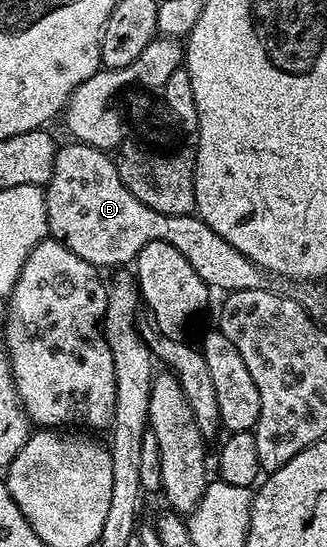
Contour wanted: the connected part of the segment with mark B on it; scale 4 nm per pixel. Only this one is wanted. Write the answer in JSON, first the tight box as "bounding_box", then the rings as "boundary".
{"bounding_box":[44,140,271,291],"boundary":[[[76,140],[66,143],[58,149],[53,175],[44,187],[48,237],[75,252],[79,260],[87,260],[87,264],[98,268],[125,268],[147,244],[162,242],[179,248],[191,260],[191,268],[214,291],[264,290],[270,285],[271,278],[266,271],[243,256],[239,248],[231,248],[203,219],[193,214],[167,216],[155,212],[155,208],[147,208],[143,200],[135,200],[123,180],[119,180],[116,161],[106,151]]]}

